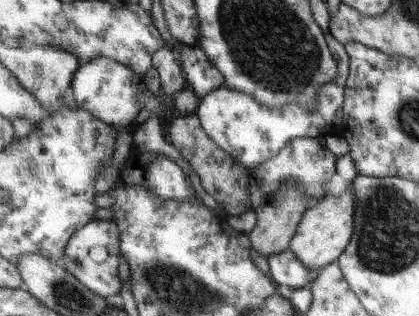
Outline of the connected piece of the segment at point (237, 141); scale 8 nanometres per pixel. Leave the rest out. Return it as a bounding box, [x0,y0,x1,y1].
[195,31,349,168]

